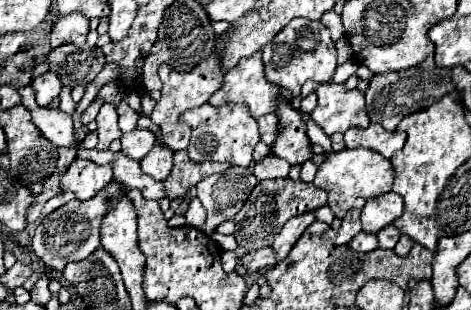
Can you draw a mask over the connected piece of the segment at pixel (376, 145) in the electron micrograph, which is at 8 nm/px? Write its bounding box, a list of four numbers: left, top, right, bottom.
[344,123,406,159]

